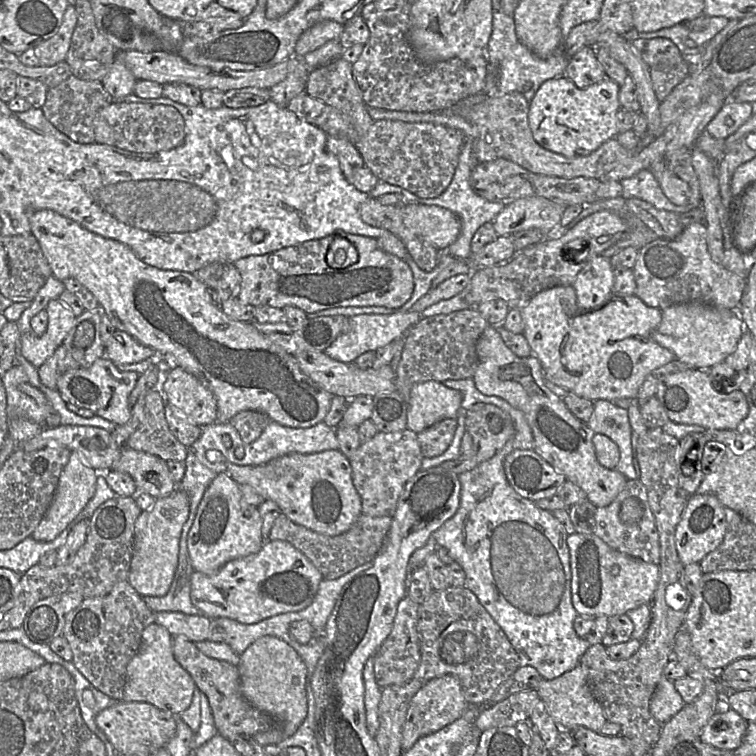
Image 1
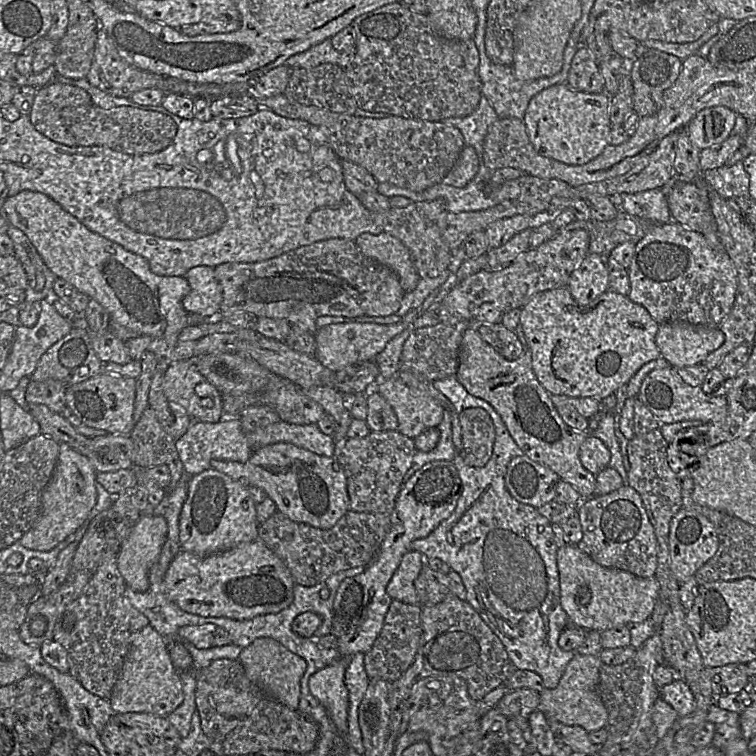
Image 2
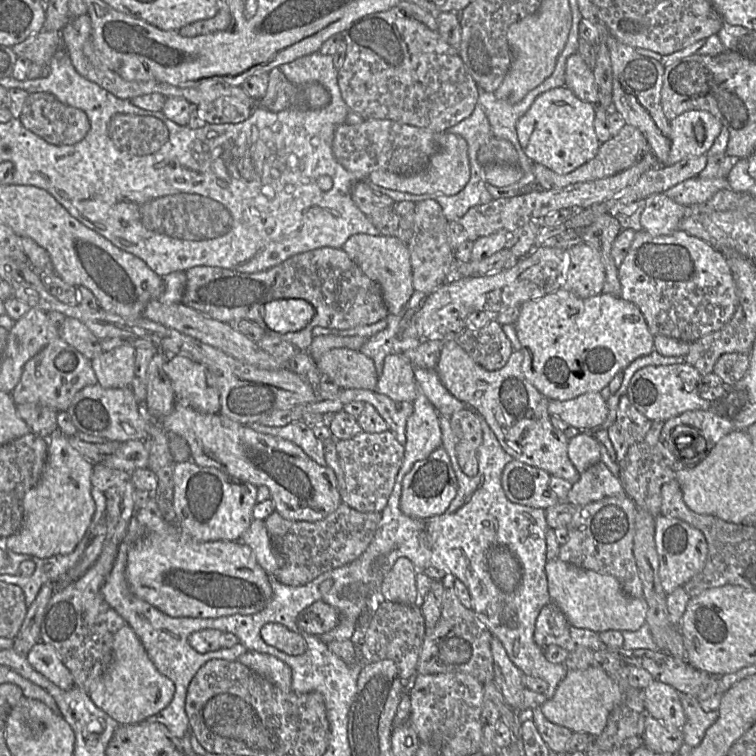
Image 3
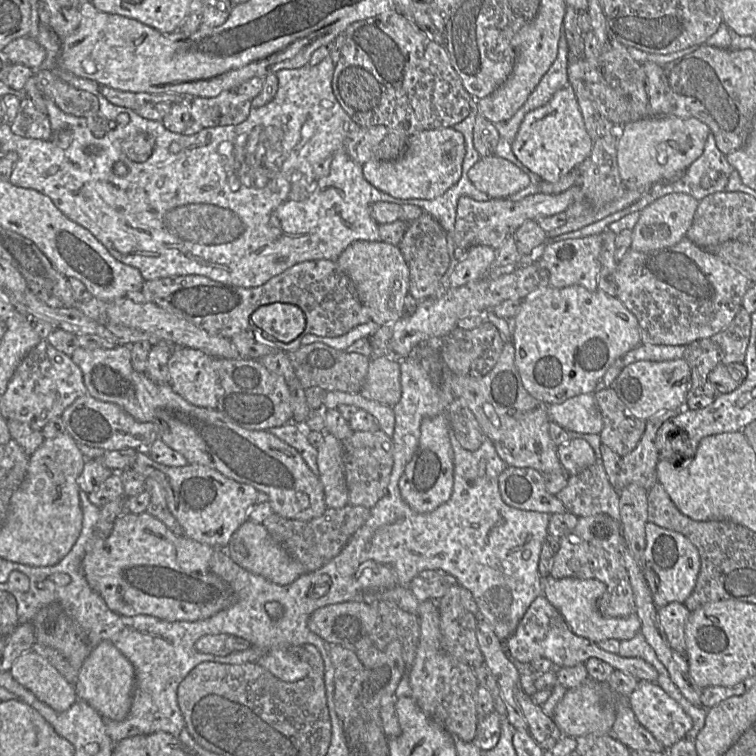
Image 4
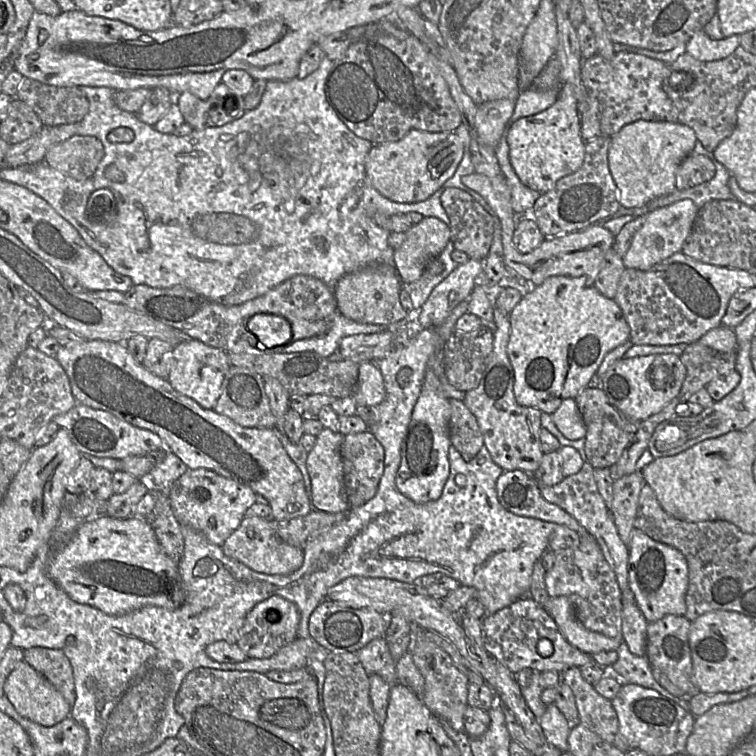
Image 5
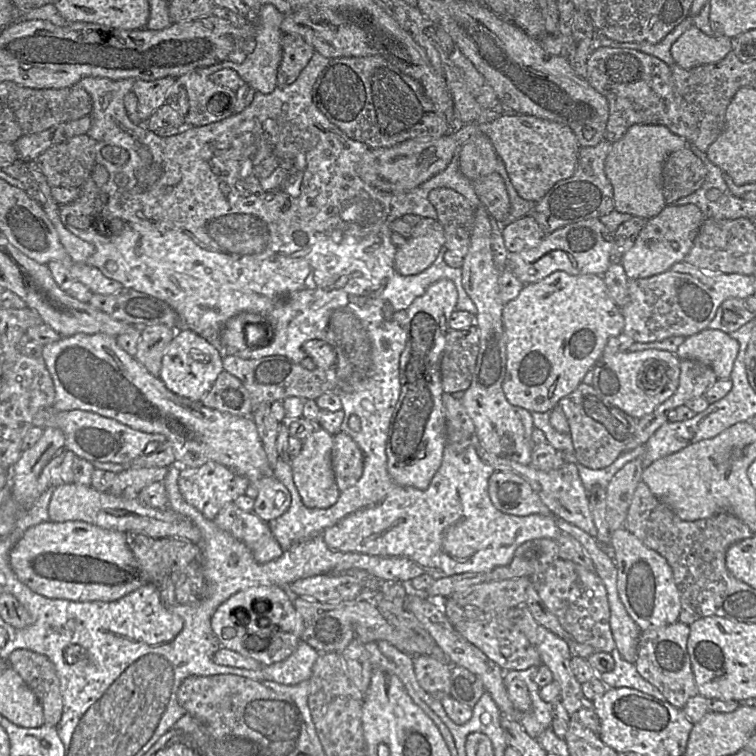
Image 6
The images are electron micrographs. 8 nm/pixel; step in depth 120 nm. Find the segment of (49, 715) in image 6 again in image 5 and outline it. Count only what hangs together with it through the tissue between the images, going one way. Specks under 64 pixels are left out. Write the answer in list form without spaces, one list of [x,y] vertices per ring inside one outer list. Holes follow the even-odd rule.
[[[31,647],[23,650],[23,660],[43,675],[72,706],[75,685],[71,664],[58,649]]]

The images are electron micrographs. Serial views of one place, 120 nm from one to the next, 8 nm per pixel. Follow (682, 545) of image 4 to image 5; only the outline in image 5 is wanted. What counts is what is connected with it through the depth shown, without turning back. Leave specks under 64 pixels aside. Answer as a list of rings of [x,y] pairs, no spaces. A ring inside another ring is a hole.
[[[633,529],[628,547],[628,583],[635,603],[649,623],[664,616],[686,614],[686,593],[689,584],[688,564],[676,548],[657,542],[639,529]]]

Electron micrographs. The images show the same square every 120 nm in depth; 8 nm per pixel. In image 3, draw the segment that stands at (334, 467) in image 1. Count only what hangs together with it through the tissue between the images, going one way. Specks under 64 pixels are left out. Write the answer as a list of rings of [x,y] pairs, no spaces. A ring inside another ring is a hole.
[[[179,401],[170,414],[156,422],[168,434],[176,434],[187,441],[191,460],[197,465],[217,468],[256,487],[266,486],[275,511],[288,520],[321,521],[342,503],[334,471],[317,464],[287,439],[256,432],[220,413],[202,413]]]

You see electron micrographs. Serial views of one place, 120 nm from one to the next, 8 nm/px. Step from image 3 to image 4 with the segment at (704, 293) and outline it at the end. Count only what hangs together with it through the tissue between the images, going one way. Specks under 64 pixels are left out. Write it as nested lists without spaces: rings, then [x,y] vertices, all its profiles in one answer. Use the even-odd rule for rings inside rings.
[[[686,237],[673,246],[649,252],[629,249],[618,263],[614,279],[617,298],[639,322],[641,345],[686,346],[695,340],[716,335],[730,325],[742,307],[742,299],[751,284],[745,275],[723,262],[710,249],[701,248]]]

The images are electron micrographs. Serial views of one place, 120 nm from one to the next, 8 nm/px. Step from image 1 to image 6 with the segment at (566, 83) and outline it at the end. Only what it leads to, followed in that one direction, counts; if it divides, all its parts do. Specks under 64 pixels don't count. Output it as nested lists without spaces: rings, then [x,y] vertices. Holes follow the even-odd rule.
[[[504,113],[482,124],[464,124],[449,135],[460,147],[477,134],[486,135],[504,163],[519,196],[538,202],[558,182],[570,178],[576,168],[580,146],[571,128],[532,115]]]

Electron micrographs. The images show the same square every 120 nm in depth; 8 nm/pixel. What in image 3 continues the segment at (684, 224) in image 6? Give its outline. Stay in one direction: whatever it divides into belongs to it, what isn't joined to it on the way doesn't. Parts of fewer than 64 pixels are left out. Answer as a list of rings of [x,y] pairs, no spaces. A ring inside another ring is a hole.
[[[654,194],[645,200],[640,223],[642,230],[653,236],[669,235],[679,229],[689,207],[680,205],[664,194]]]

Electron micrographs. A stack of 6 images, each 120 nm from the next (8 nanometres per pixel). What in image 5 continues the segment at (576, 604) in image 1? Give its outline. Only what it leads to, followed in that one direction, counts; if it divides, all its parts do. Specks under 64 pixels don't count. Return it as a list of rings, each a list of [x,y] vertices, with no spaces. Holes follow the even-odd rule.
[[[568,596],[548,597],[546,611],[556,622],[559,631],[573,646],[588,654],[617,650],[621,640],[588,630],[577,618],[575,605]]]

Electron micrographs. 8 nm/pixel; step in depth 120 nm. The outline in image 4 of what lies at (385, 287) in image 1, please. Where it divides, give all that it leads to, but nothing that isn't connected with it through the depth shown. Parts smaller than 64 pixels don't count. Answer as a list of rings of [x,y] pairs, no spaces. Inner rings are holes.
[[[325,259],[295,264],[258,287],[245,288],[217,282],[201,275],[182,275],[145,281],[140,291],[165,311],[191,322],[211,335],[228,339],[251,329],[251,326],[256,327],[251,324],[250,317],[259,307],[275,302],[294,304],[303,310],[306,317],[303,333],[288,343],[271,341],[275,348],[285,352],[298,350],[302,346],[301,339],[304,335],[338,337],[371,321],[352,280],[335,261]]]

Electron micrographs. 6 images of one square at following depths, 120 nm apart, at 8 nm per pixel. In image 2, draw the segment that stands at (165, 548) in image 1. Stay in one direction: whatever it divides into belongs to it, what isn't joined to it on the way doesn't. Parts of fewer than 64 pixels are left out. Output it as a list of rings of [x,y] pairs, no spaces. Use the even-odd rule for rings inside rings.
[[[142,514],[123,540],[118,568],[134,591],[150,588],[149,572],[161,554],[167,534],[168,524],[163,516]]]

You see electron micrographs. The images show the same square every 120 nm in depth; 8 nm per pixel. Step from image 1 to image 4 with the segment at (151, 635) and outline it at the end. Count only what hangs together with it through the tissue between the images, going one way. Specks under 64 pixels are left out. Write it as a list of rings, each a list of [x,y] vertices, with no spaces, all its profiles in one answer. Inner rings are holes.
[[[102,641],[88,656],[78,672],[77,697],[105,719],[122,721],[129,714],[135,686],[135,670],[130,661],[110,642]]]

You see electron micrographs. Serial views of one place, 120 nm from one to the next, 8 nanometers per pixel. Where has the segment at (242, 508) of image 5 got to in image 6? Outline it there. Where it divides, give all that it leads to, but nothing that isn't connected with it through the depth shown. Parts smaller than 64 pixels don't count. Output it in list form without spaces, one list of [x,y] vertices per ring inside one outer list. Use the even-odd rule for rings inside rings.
[[[216,462],[182,469],[178,477],[178,488],[184,500],[209,520],[214,520],[223,506],[233,503],[237,497],[246,494],[249,487],[250,482],[245,476]]]

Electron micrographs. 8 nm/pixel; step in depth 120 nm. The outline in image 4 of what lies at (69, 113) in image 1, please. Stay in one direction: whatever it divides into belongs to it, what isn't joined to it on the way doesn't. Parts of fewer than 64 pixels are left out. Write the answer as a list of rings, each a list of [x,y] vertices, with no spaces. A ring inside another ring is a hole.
[[[22,98],[14,121],[10,124],[11,131],[24,138],[51,140],[52,130],[50,121],[44,113],[39,111],[31,101]]]

